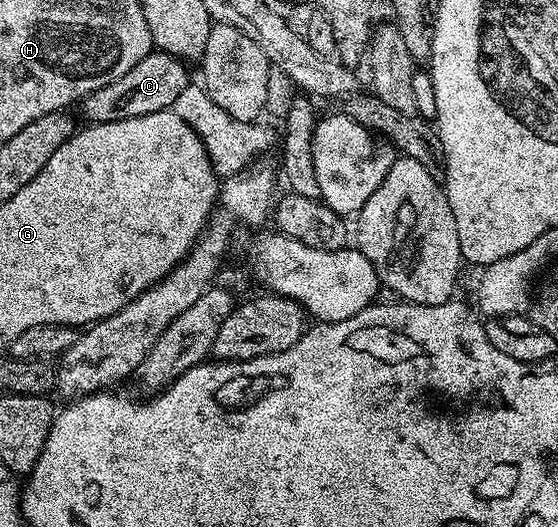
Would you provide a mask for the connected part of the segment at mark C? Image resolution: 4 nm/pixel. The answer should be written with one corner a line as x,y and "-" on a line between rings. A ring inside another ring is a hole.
153,49
125,77
117,77
109,85
101,89
93,89
81,100
83,115
88,124
112,123
118,119
145,117
149,113
157,113
171,109
177,101
181,89
192,86
193,79
187,72
188,64
178,55
170,55
164,51

